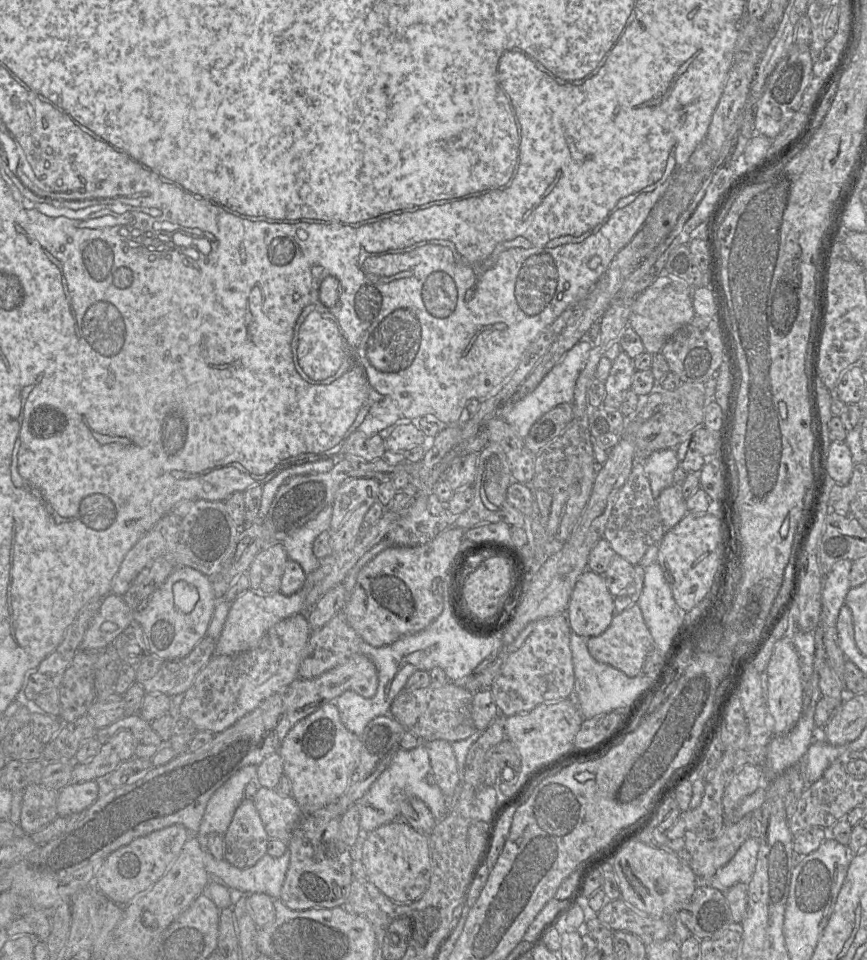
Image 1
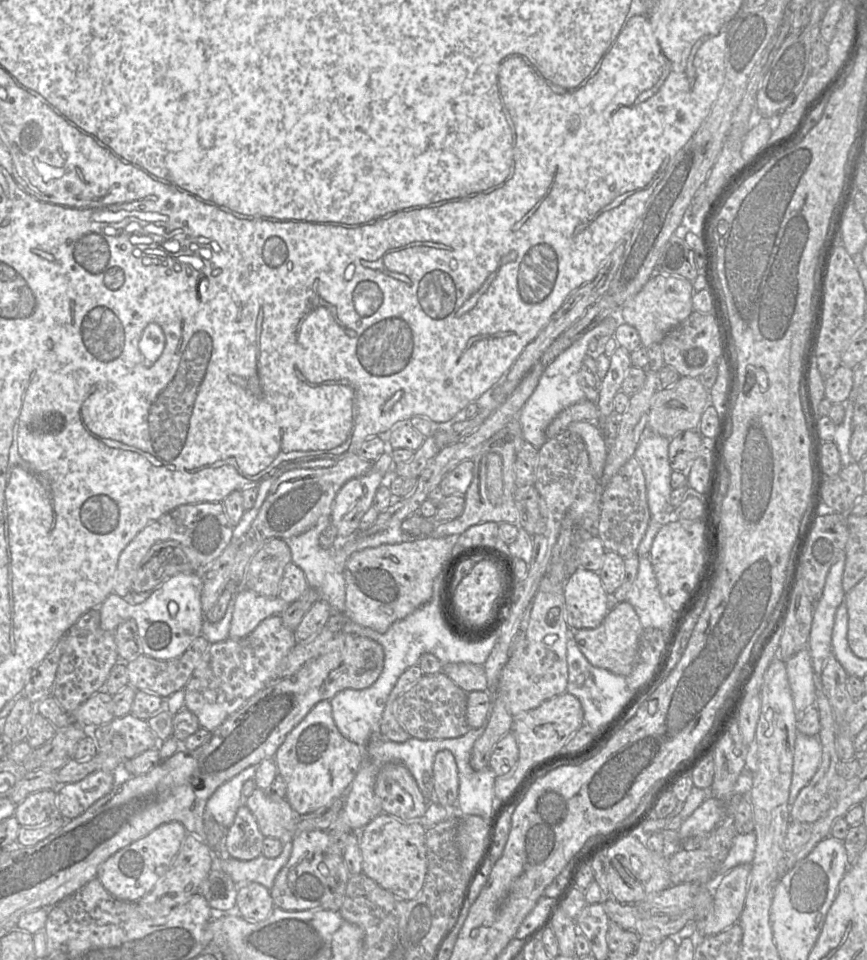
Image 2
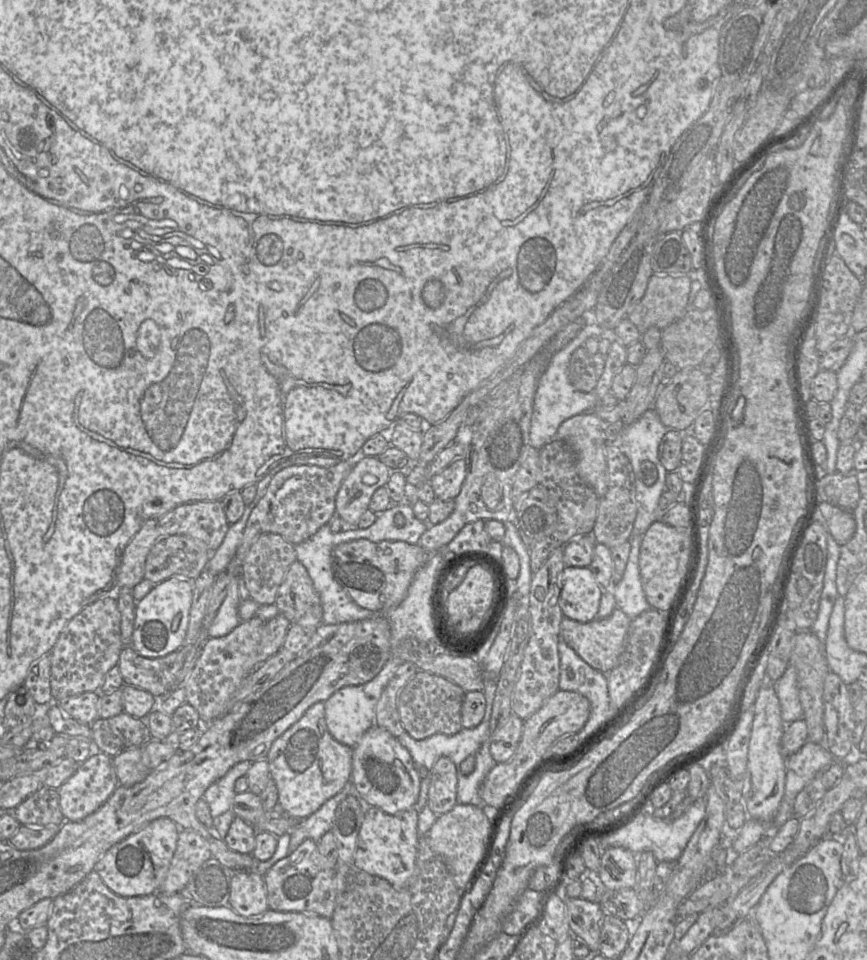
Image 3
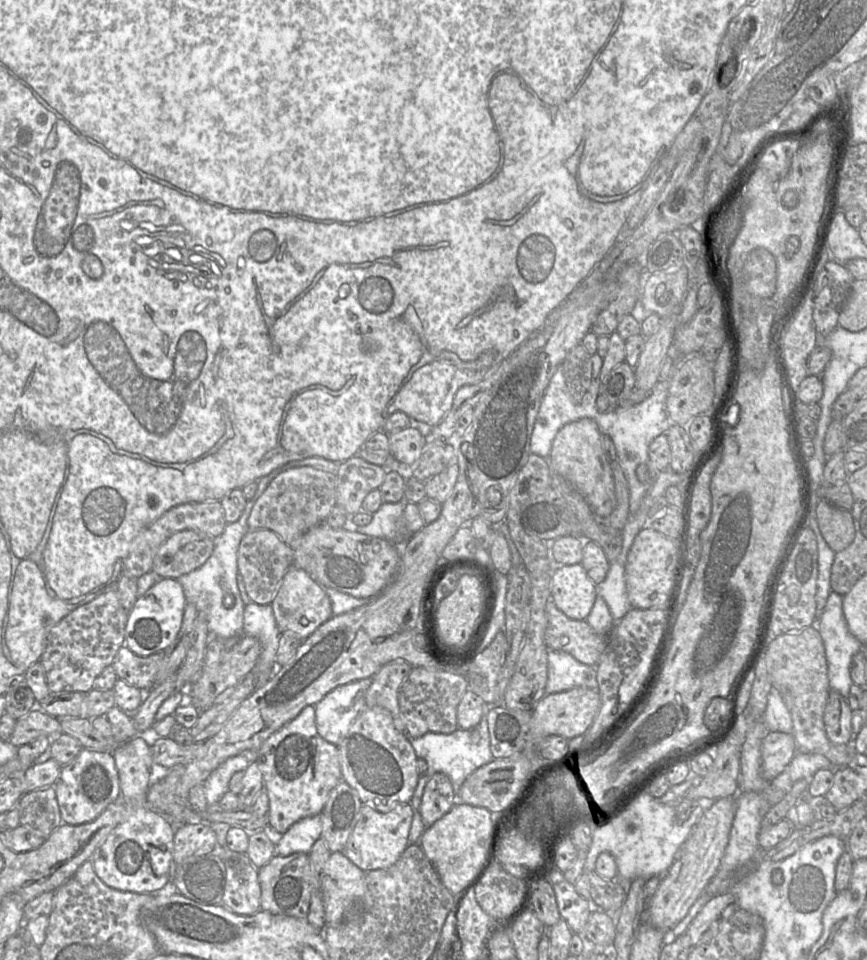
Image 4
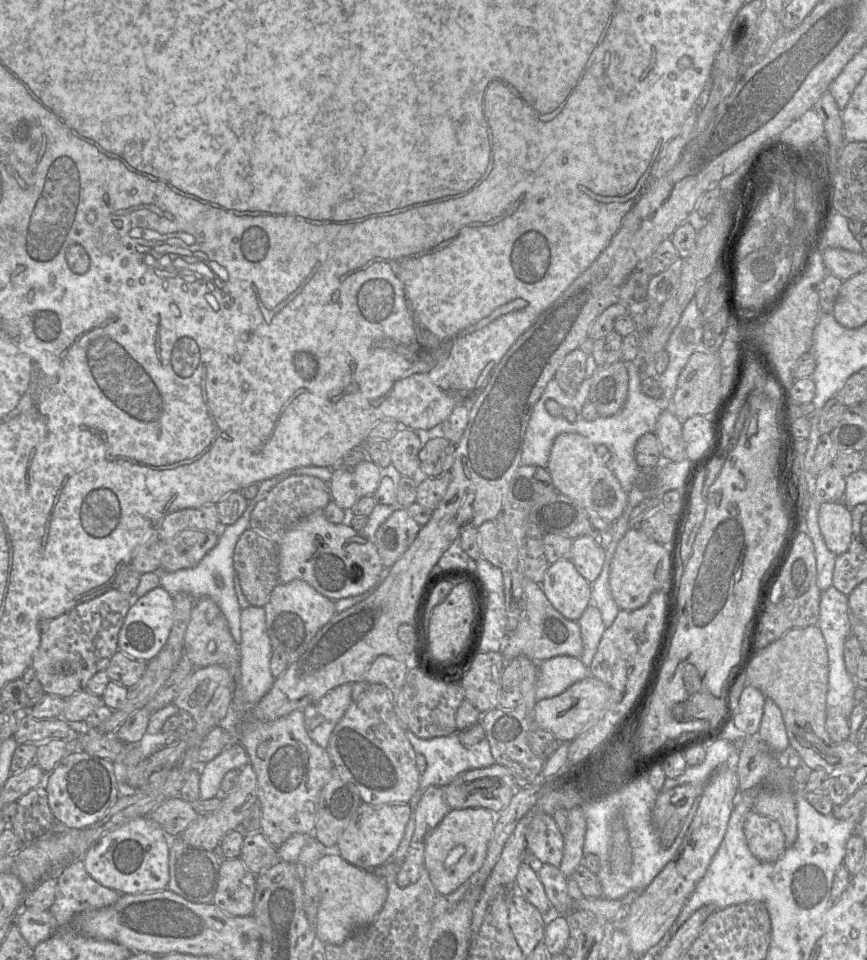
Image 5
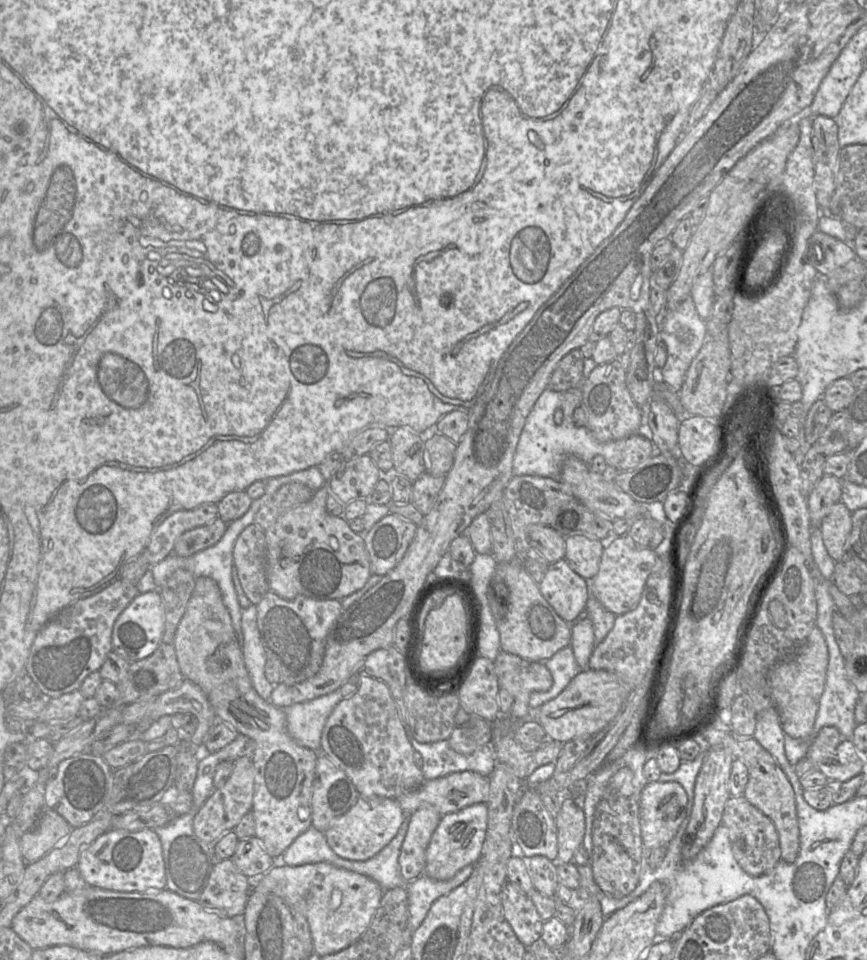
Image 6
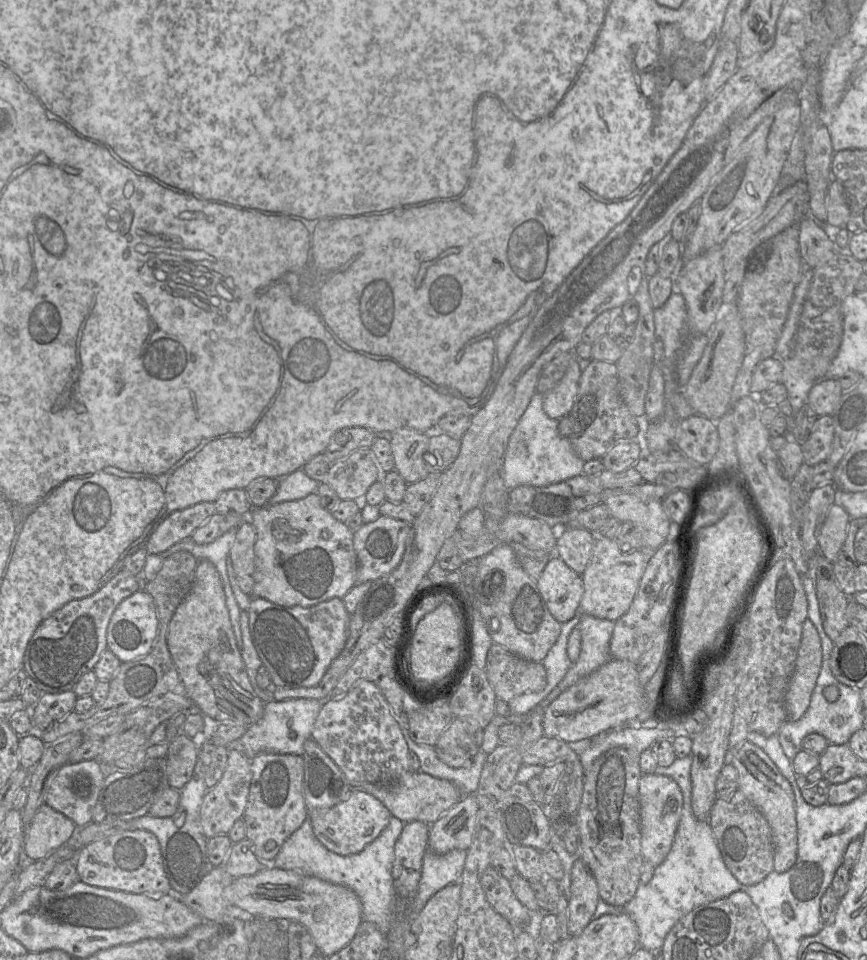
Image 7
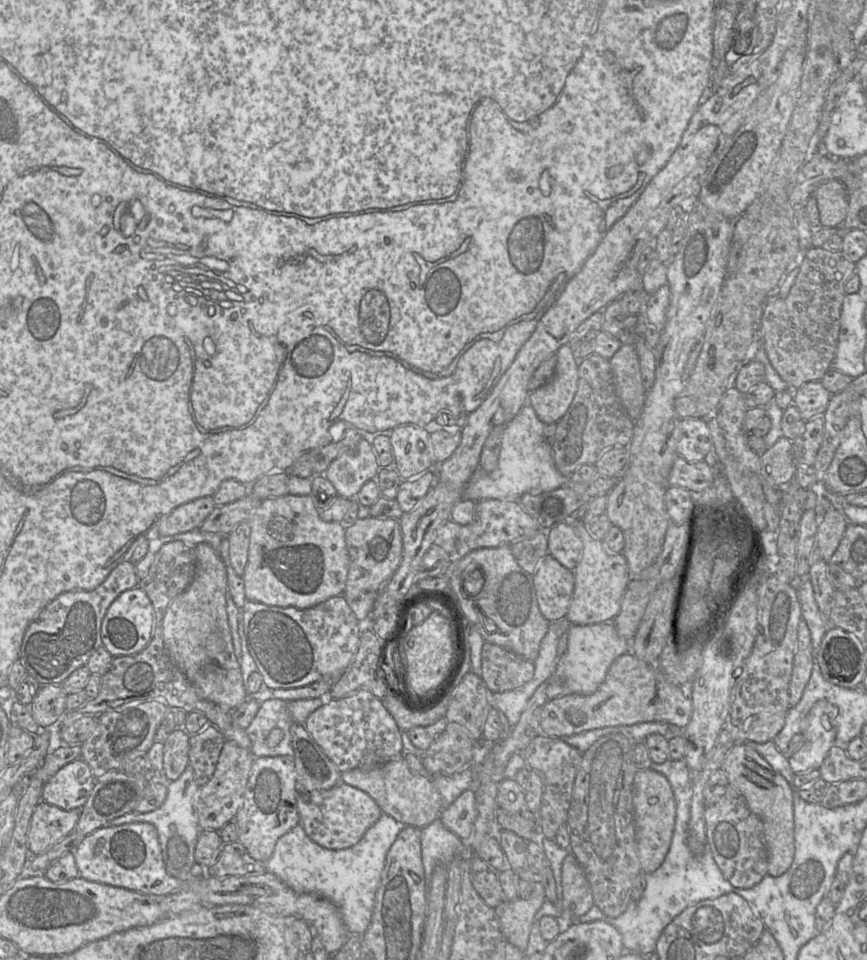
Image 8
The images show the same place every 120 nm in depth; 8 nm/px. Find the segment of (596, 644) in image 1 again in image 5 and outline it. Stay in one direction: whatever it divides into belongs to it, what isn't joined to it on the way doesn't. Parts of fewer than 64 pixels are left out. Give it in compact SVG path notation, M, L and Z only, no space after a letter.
M525 578L526 606L517 627L505 638L501 653L506 662L524 655L535 662L561 655L580 658L583 652L583 642L577 621L564 617L557 611L546 597L541 585Z

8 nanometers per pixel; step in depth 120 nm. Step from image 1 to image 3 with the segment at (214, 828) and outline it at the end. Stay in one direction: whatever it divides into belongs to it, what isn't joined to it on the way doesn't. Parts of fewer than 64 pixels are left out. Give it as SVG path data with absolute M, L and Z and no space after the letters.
M242 761L234 765L222 778L211 784L203 798L209 805L212 818L232 810L235 792L235 782L245 776L252 766L251 761Z

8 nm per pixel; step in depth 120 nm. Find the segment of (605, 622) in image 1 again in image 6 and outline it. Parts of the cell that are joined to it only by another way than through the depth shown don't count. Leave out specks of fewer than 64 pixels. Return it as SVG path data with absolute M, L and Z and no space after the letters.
M566 559L550 564L538 585L546 601L566 622L573 622L586 608L590 582L579 576Z

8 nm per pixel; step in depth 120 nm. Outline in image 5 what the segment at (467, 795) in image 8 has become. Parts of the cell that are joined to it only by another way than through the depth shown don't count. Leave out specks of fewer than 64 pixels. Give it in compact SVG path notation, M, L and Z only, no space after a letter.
M481 807L451 809L431 832L425 844L424 867L439 894L454 892L480 870L499 813Z

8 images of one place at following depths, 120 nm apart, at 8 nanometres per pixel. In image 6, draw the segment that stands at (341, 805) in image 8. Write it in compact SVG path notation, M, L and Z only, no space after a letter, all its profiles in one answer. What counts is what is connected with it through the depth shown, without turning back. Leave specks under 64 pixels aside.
M382 796L361 797L324 832L330 848L341 858L365 861L379 853L397 834L405 812L396 799Z

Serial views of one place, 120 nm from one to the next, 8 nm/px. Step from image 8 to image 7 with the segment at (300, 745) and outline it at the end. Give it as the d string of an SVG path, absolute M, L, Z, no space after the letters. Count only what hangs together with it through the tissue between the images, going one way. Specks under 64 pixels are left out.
M310 737L303 749L303 794L308 818L313 811L333 807L352 791L346 776L335 762Z

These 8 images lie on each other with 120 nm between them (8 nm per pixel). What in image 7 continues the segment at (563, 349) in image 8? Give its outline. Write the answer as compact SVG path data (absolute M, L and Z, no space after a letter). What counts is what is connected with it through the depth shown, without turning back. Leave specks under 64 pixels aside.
M573 354L558 385L543 395L543 409L547 416L560 420L570 414L579 391L581 373L578 358Z

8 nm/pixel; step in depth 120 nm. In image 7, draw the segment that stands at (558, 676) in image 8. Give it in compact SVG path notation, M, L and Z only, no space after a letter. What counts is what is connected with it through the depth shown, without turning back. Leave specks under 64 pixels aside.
M586 613L580 614L579 623L575 627L579 628L581 634L579 658L572 663L564 678L538 706L546 708L567 688L611 658L609 647L614 626L615 621L597 618Z

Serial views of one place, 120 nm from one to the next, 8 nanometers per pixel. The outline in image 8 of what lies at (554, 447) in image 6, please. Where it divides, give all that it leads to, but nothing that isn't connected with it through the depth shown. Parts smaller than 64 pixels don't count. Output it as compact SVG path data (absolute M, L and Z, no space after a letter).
M525 404L501 433L498 466L487 473L478 465L463 490L462 499L475 503L487 499L518 501L526 493L539 494L565 486L570 476L565 476L557 470L552 446L543 438L545 426L533 407Z

